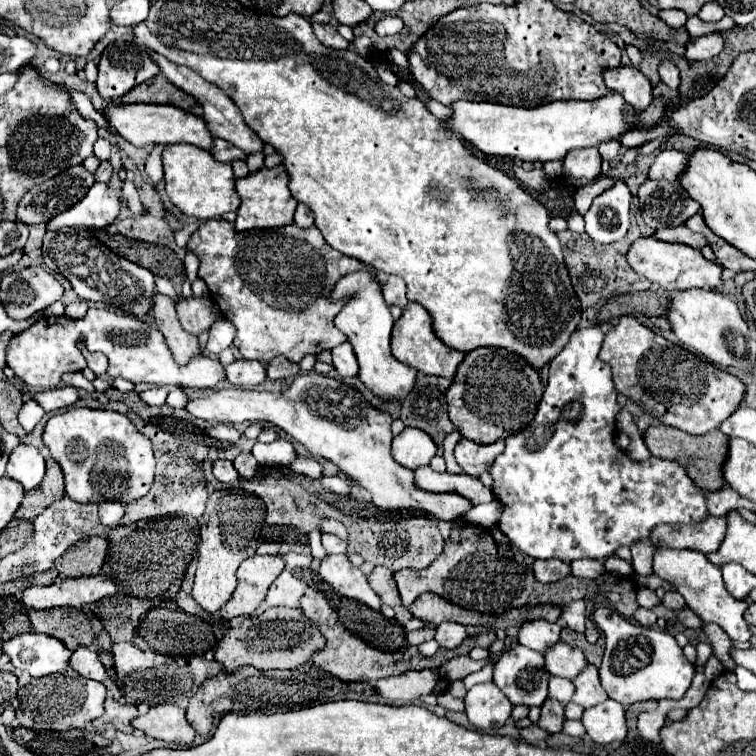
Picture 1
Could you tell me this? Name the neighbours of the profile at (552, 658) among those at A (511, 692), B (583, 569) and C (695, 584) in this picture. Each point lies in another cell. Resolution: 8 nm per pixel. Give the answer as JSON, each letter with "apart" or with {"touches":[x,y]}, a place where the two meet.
{"A":{"touches":[543,666]},"B":"apart","C":"apart"}

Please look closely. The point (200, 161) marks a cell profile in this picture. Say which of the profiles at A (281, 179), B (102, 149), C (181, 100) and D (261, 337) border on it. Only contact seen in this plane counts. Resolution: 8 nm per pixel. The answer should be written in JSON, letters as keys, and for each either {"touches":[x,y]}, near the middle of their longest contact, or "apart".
{"A":{"touches":[237,194]},"B":"apart","C":"apart","D":{"touches":[211,218]}}

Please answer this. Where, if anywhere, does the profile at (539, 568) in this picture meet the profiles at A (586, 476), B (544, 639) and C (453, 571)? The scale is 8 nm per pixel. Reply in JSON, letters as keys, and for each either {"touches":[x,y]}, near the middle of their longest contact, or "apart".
{"A":{"touches":[554,558]},"B":"apart","C":{"touches":[539,581]}}

